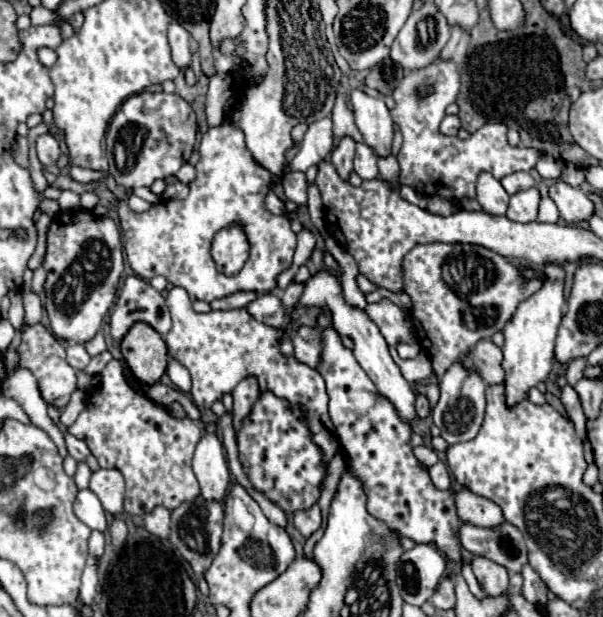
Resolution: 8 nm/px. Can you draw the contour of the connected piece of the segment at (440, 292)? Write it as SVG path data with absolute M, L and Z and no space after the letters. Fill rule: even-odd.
M445 242L419 244L419 246L415 246L411 252L407 252L405 258L403 258L403 284L405 284L405 286L403 286L403 292L409 294L409 298L411 298L411 302L413 302L413 306L411 306L411 320L413 320L417 338L421 340L421 348L429 354L437 378L441 378L441 376L445 374L445 370L447 370L455 360L459 360L465 352L469 352L471 346L475 346L481 338L491 338L495 332L503 330L505 322L513 316L517 304L519 304L523 298L531 296L533 292L537 292L537 290L541 288L541 282L539 282L539 280L521 280L517 268L515 268L507 258L503 258L503 256L499 256L499 254L495 254L495 252L487 250L487 248L483 248L483 246L475 246L475 244L445 244Z

